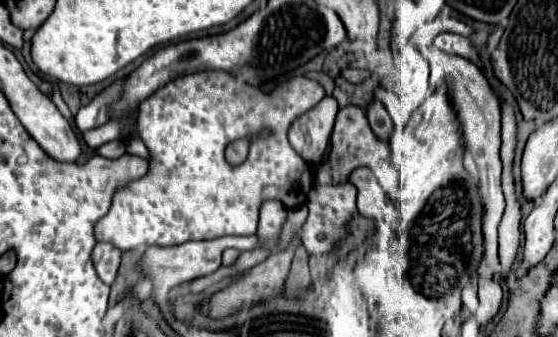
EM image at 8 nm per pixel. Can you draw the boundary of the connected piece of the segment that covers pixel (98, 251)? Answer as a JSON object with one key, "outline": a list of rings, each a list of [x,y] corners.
{"outline":[[[99,243],[93,249],[93,263],[99,273],[99,279],[111,287],[117,277],[117,271],[119,271],[121,251],[111,243]]]}

